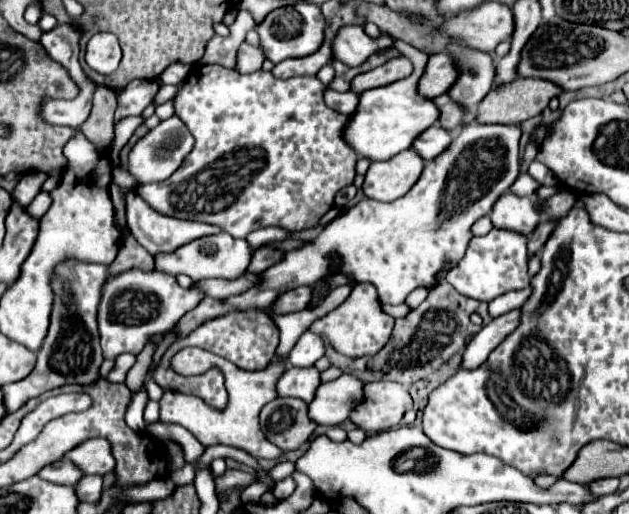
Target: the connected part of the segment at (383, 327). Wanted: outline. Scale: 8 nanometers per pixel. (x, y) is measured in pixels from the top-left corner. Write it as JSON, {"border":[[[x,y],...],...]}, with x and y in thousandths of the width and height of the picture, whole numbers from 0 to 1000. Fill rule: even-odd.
{"border":[[[569,553],[560,560],[556,576],[534,603],[502,623],[493,634],[493,642],[509,654],[518,654],[518,661],[525,661],[525,669],[541,689],[582,693],[582,689],[598,689],[617,665],[623,634],[626,634],[626,619],[620,619],[604,603],[598,560],[591,553]]]}

